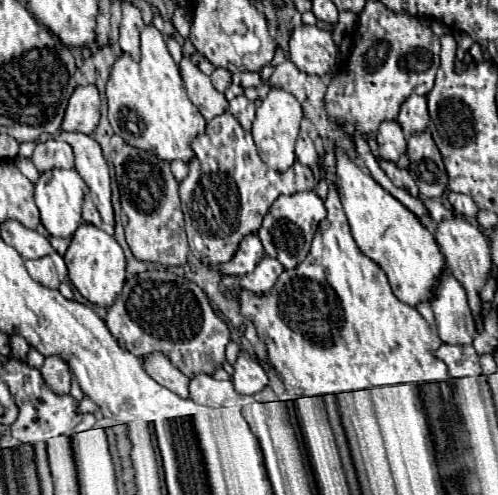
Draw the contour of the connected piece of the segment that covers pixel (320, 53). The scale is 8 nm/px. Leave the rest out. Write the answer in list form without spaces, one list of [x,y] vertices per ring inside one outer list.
[[[299,25],[293,29],[289,39],[289,59],[297,69],[323,77],[335,65],[337,47],[333,35],[319,27]]]

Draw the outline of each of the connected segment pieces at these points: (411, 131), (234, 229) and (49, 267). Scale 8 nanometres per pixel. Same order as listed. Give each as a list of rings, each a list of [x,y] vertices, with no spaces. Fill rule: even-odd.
[[[409,95],[405,103],[401,105],[397,123],[401,125],[405,135],[417,135],[423,133],[427,123],[429,123],[429,113],[427,113],[427,99],[421,95]]]
[[[229,111],[211,119],[207,131],[199,135],[191,147],[195,159],[189,163],[189,175],[181,181],[179,191],[187,239],[193,253],[207,265],[229,261],[241,239],[249,233],[257,233],[265,213],[281,193],[293,195],[315,187],[311,169],[299,161],[285,173],[269,169],[255,149],[251,131],[241,129]]]
[[[49,255],[49,257],[41,257],[35,261],[25,261],[25,265],[29,267],[29,275],[31,279],[35,279],[37,283],[57,289],[61,285],[61,281],[67,279],[67,267],[61,255]]]

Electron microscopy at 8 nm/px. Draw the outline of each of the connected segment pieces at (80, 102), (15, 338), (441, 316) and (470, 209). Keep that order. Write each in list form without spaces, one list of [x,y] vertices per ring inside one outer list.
[[[95,85],[77,87],[69,99],[61,129],[93,133],[93,129],[99,123],[99,105],[101,105],[101,97]]]
[[[11,335],[11,357],[17,359],[17,361],[25,361],[27,351],[29,351],[27,341],[19,335]]]
[[[443,273],[439,279],[439,285],[435,289],[435,299],[431,301],[433,313],[435,313],[435,321],[437,321],[437,331],[443,343],[449,345],[471,345],[475,339],[475,321],[471,315],[471,309],[467,305],[467,297],[465,297],[465,289],[461,289],[459,281],[451,275],[451,273]]]
[[[449,193],[449,203],[453,205],[453,211],[465,219],[475,219],[479,209],[477,205],[473,203],[471,197],[467,195],[461,195],[461,193]]]

